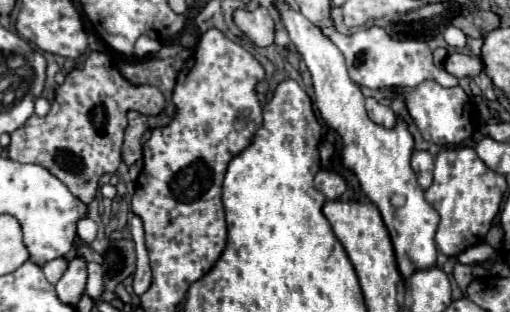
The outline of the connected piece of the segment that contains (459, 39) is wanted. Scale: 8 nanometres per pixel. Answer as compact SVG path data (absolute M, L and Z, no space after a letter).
M448 26L446 32L444 32L444 40L450 44L450 46L466 46L466 34L456 28L456 26Z

